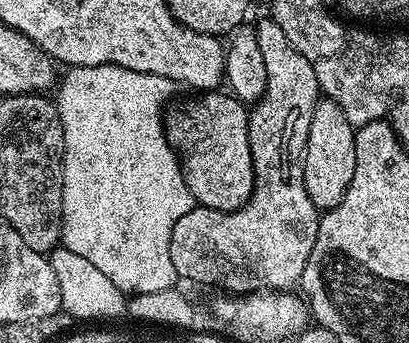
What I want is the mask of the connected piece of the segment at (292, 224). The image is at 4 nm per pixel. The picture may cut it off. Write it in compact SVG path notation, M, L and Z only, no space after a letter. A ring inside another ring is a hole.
M264 18L260 24L254 25L254 30L257 34L257 46L261 46L261 54L265 58L265 78L267 81L265 82L265 94L260 98L259 103L250 109L247 117L249 150L253 154L253 174L255 175L251 196L245 202L245 206L241 206L232 212L222 212L221 210L198 206L192 208L189 214L177 218L177 222L171 231L171 237L168 238L168 254L169 258L173 258L176 277L183 279L184 276L185 279L192 280L195 284L212 284L215 288L224 288L227 291L224 293L227 294L289 290L298 285L301 270L305 270L305 262L309 262L309 253L313 251L313 242L317 242L317 226L321 215L320 209L316 208L314 202L309 198L309 194L303 188L303 155L307 149L309 122L313 120L313 110L319 105L321 99L317 74L313 74L313 66L309 66L309 62L305 62L305 54L301 54L297 50L297 46L293 46L293 42L289 42L289 38L285 38L285 30L281 30L281 26L277 26L275 20Z

